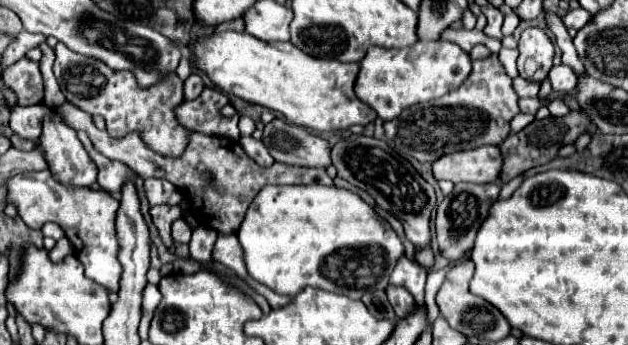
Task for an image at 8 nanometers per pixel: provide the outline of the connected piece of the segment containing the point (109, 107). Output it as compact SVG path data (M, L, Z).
M60 42L56 44L54 52L54 74L66 100L88 114L100 114L106 120L106 130L112 138L124 138L126 134L136 130L140 132L142 140L146 140L146 144L150 144L150 148L158 150L160 154L180 156L184 152L190 130L178 124L174 116L174 108L184 100L182 80L178 76L170 76L170 80L144 90L138 88L132 72L110 70L104 62L76 54Z

